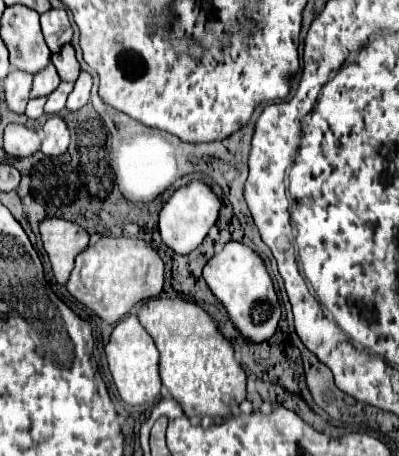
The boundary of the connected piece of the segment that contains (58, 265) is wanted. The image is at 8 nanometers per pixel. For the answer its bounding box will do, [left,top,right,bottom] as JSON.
[39,217,89,285]

